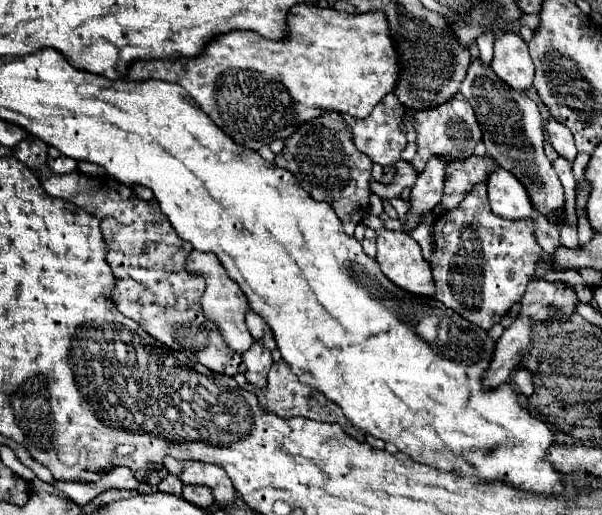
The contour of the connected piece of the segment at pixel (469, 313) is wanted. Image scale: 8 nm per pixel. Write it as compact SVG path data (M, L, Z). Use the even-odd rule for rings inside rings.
M483 182L457 208L435 220L433 244L435 250L429 264L437 288L435 298L487 332L523 298L527 282L537 276L535 268L543 260L543 250L533 234L533 220L511 222L495 216L487 204Z

